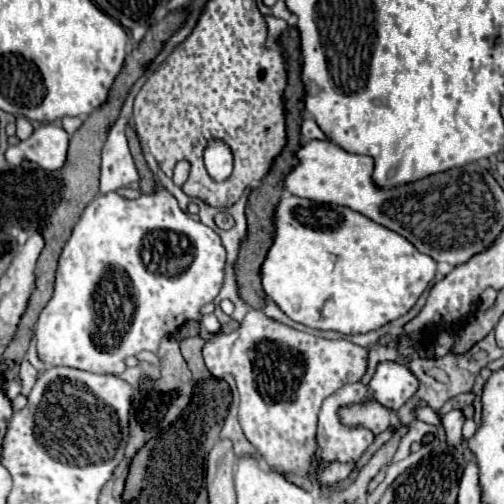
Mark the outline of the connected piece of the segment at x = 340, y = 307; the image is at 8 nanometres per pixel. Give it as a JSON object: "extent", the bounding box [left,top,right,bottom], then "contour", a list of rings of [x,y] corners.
{"extent":[262,195,436,335],"contour":[[[284,195],[278,203],[278,209],[276,209],[276,235],[274,235],[274,243],[266,255],[266,261],[262,265],[262,287],[266,291],[266,295],[292,319],[292,321],[298,321],[306,327],[312,327],[312,329],[322,329],[322,331],[338,331],[338,333],[344,333],[344,335],[356,335],[356,333],[368,333],[368,331],[374,331],[374,329],[380,329],[382,325],[406,315],[418,301],[418,297],[428,289],[430,281],[434,279],[436,275],[436,261],[424,253],[420,253],[410,241],[406,241],[402,235],[394,233],[392,229],[386,229],[384,225],[378,225],[374,223],[372,219],[364,217],[362,213],[358,211],[352,211],[348,207],[338,207],[338,205],[320,205],[320,203],[314,203],[314,201],[308,201],[308,199],[302,199],[302,197],[294,197],[294,195]]]}

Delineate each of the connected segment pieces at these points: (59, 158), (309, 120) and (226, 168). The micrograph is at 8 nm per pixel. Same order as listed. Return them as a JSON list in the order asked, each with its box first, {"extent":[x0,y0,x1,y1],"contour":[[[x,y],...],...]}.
[{"extent":[4,125,70,171],"contour":[[[42,125],[38,127],[32,137],[28,137],[26,141],[20,141],[16,147],[8,147],[4,157],[10,165],[20,165],[24,159],[28,161],[34,161],[38,163],[44,171],[58,171],[64,167],[66,163],[66,151],[68,151],[68,141],[70,141],[70,135],[62,129],[62,127],[56,127],[56,125]]]},{"extent":[301,112,326,141],"contour":[[[302,112],[302,123],[301,123],[301,138],[303,141],[310,141],[313,139],[325,140],[326,137],[321,129],[316,124],[313,117],[307,112]]]},{"extent":[204,139,234,181],"contour":[[[212,139],[204,149],[204,164],[214,181],[224,181],[232,173],[234,155],[222,139]]]}]

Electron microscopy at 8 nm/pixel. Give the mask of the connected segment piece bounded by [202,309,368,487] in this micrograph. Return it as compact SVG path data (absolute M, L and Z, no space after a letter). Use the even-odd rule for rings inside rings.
M250 309L244 321L240 323L238 331L212 337L206 343L202 353L204 353L206 367L214 377L222 377L224 373L234 375L240 391L240 411L238 411L240 427L246 439L256 447L256 451L266 459L270 467L280 467L286 473L294 473L296 469L302 469L320 487L332 487L350 477L350 473L354 471L354 463L342 465L338 461L322 463L320 459L314 459L318 447L316 445L318 411L322 401L328 395L338 391L342 385L356 383L364 377L368 369L368 349L358 347L346 339L328 341L322 337L296 331L284 323L266 317L262 311Z

